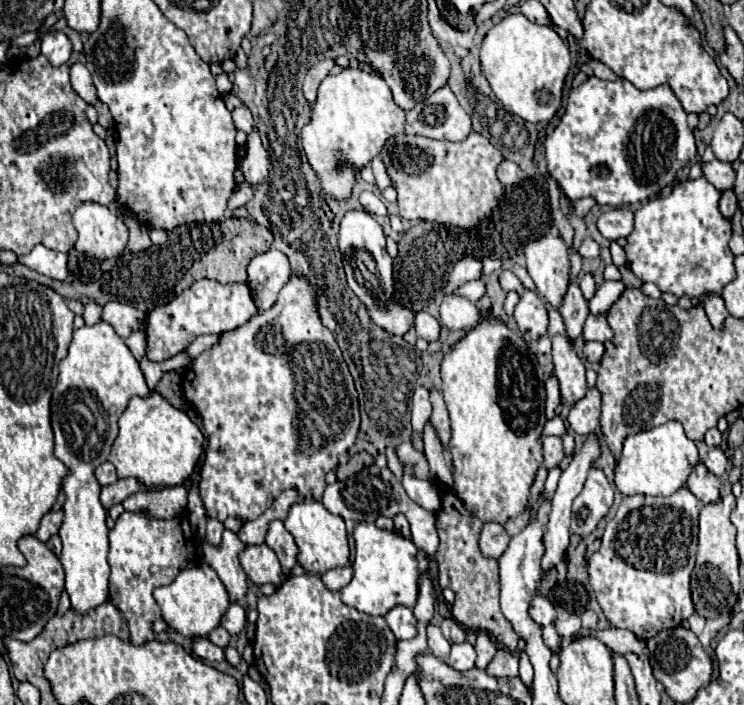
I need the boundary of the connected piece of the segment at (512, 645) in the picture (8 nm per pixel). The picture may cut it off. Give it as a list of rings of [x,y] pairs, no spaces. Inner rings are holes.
[[[438,484],[438,490],[440,490],[440,508],[436,512],[436,530],[440,536],[440,546],[434,558],[438,564],[438,584],[442,588],[454,590],[456,594],[452,616],[466,630],[486,632],[498,644],[502,644],[510,652],[516,652],[520,636],[514,632],[512,624],[506,620],[500,608],[498,562],[492,558],[484,558],[478,548],[478,534],[482,530],[482,522],[464,508],[462,500],[452,488]]]

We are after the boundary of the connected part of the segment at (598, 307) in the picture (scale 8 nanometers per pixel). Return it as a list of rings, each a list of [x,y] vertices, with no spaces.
[[[604,282],[600,288],[598,288],[598,292],[594,294],[594,298],[588,302],[588,308],[590,308],[590,312],[592,314],[604,314],[618,298],[620,298],[620,294],[624,292],[626,288],[624,288],[624,284],[622,282]]]

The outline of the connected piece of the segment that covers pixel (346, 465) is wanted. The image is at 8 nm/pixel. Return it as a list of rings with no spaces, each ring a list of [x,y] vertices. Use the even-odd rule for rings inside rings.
[[[360,452],[360,454],[356,454],[356,456],[350,456],[346,462],[338,464],[338,468],[336,468],[338,480],[346,480],[346,478],[354,476],[354,474],[360,472],[364,466],[368,466],[368,462],[372,462],[372,456],[366,454],[366,452]]]

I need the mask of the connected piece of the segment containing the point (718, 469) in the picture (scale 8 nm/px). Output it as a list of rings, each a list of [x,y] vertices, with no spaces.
[[[710,448],[708,450],[708,456],[704,460],[704,466],[716,474],[716,476],[722,476],[726,472],[726,466],[728,466],[728,458],[726,454],[722,452],[722,448]]]

